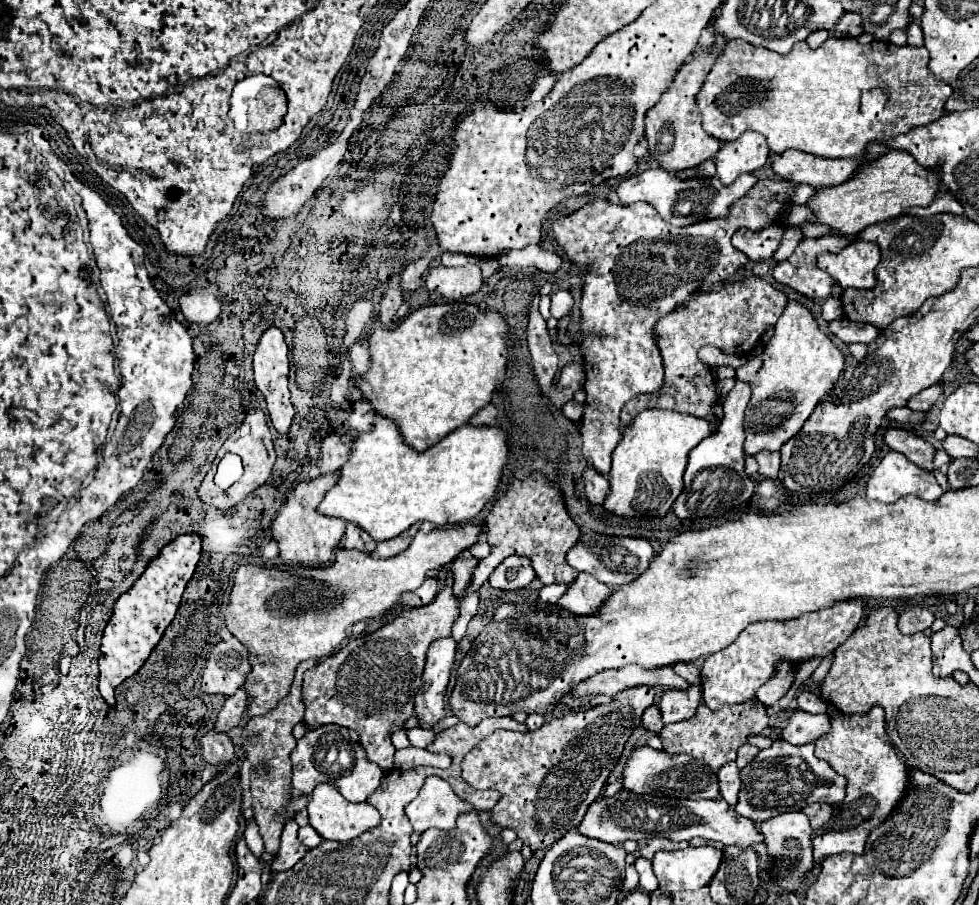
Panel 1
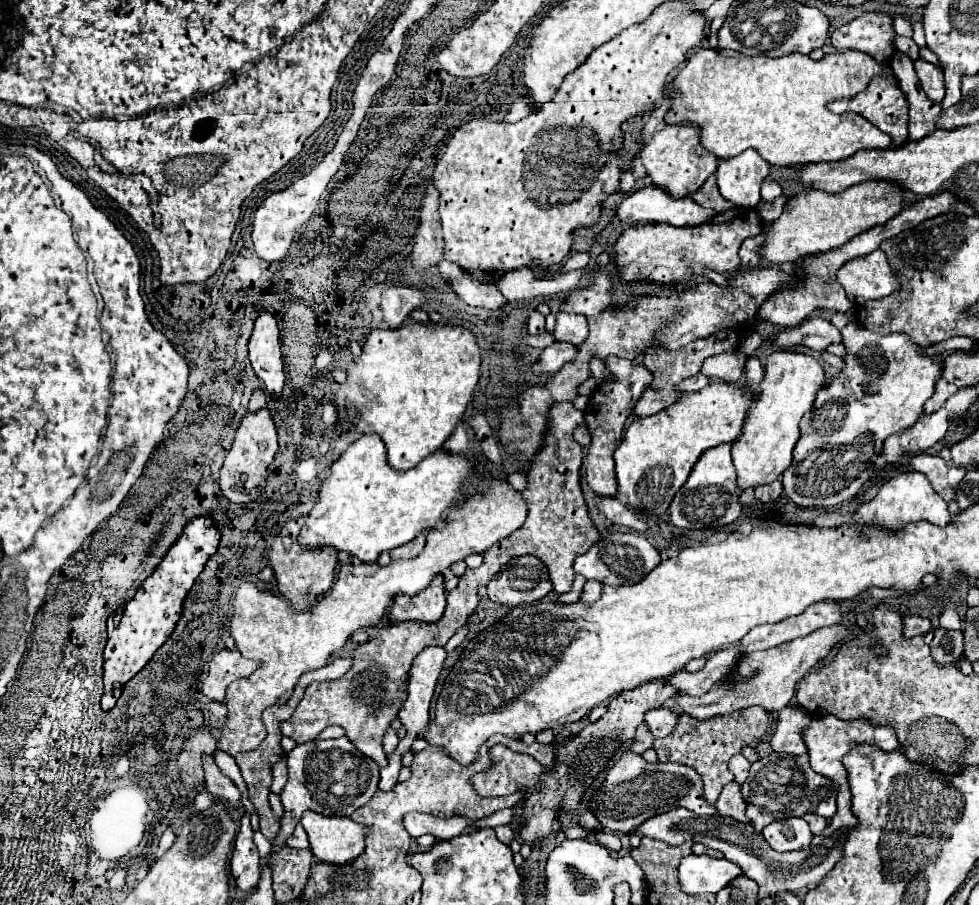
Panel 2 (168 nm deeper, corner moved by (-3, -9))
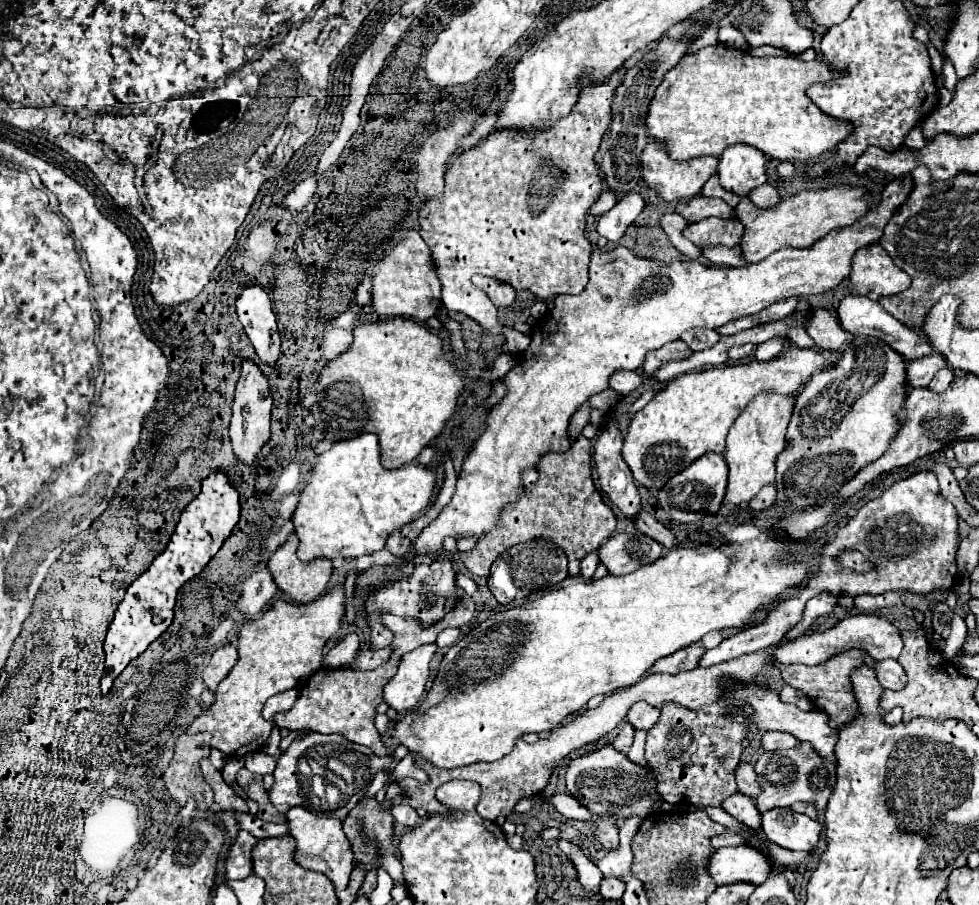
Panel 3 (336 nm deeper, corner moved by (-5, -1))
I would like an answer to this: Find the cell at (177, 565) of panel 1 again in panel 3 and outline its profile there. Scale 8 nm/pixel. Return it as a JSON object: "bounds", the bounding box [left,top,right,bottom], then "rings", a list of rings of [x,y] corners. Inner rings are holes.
{"bounds":[102,471,240,695],"rings":[[[216,471],[202,481],[202,491],[198,497],[182,511],[174,535],[166,549],[152,561],[146,573],[142,573],[126,591],[124,601],[118,605],[114,621],[108,625],[104,653],[106,653],[106,675],[102,675],[102,695],[106,695],[114,679],[126,669],[126,665],[136,659],[146,647],[158,639],[172,623],[174,603],[178,589],[200,573],[206,563],[218,553],[222,543],[232,533],[238,523],[240,503],[238,491],[232,487],[224,471]]]}

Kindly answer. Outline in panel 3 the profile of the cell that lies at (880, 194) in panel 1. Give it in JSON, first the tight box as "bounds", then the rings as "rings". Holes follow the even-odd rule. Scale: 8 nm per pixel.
{"bounds":[736,185,870,265],"rings":[[[838,185],[820,191],[802,191],[798,195],[788,197],[786,201],[780,201],[776,207],[770,209],[760,209],[750,199],[742,197],[742,201],[736,207],[736,215],[744,225],[744,237],[738,245],[742,251],[744,265],[758,263],[782,247],[794,249],[810,247],[818,239],[828,235],[832,229],[852,225],[854,221],[860,219],[860,215],[864,215],[870,209],[868,197],[870,197],[868,191],[864,191],[862,187],[848,187],[848,185]]]}

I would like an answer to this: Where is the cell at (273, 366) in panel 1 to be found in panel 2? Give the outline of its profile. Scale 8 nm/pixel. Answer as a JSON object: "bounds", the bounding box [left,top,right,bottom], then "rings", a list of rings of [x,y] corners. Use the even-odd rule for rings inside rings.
{"bounds":[248,313,284,401],"rings":[[[262,313],[256,319],[248,349],[256,377],[264,383],[272,399],[278,401],[284,391],[284,361],[280,351],[280,329],[270,313]]]}

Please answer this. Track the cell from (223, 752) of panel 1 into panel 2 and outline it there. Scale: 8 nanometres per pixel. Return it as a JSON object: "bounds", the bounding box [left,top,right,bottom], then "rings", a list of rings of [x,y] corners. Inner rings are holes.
{"bounds":[204,755,240,809],"rings":[[[206,755],[204,759],[204,777],[206,777],[206,791],[212,793],[214,797],[220,797],[220,801],[224,801],[228,805],[228,809],[236,809],[238,807],[238,799],[240,799],[240,791],[234,785],[232,779],[228,779],[216,765],[214,755]]]}

